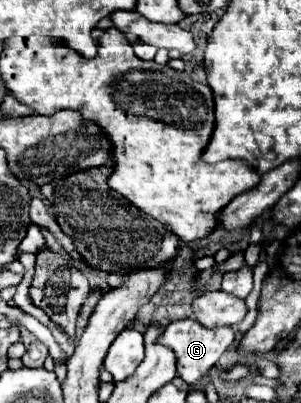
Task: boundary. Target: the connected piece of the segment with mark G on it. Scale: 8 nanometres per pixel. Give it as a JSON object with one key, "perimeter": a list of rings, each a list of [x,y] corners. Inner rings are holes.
{"perimeter":[[[180,319],[180,321],[172,321],[162,335],[158,335],[156,343],[164,345],[168,349],[174,351],[176,355],[176,369],[178,369],[178,377],[182,377],[188,385],[196,387],[200,385],[200,381],[208,375],[210,367],[216,365],[216,361],[220,359],[220,355],[232,345],[236,333],[232,327],[218,327],[218,329],[206,329],[200,323],[196,323],[194,319]]]}

